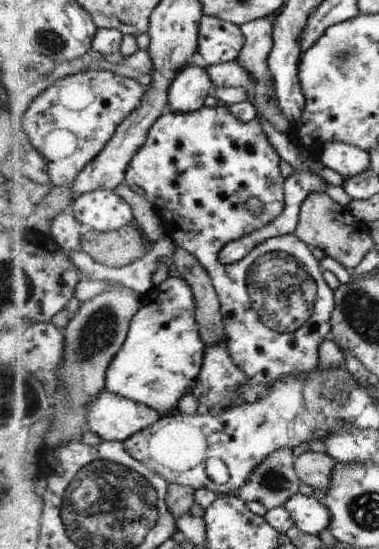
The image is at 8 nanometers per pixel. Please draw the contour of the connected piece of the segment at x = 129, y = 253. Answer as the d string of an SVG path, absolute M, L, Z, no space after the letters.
M138 224L108 232L90 228L84 236L83 251L109 268L123 268L148 256L148 244Z

